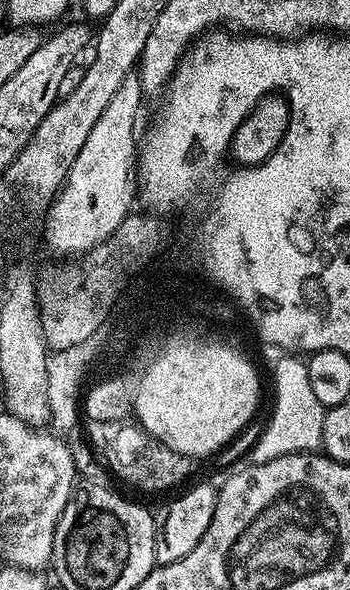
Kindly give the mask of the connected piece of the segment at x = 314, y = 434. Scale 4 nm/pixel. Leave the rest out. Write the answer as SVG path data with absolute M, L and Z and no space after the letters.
M286 353L274 363L274 408L270 411L270 420L266 428L258 435L254 448L250 451L251 464L267 463L276 457L314 453L321 448L322 430L327 408L316 401L312 393L312 381L308 381L308 369L297 354Z

